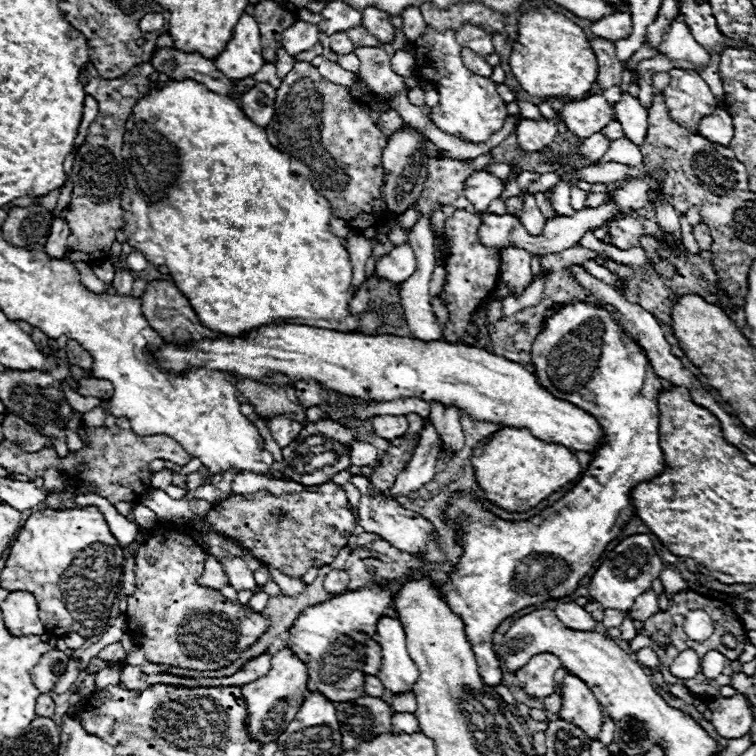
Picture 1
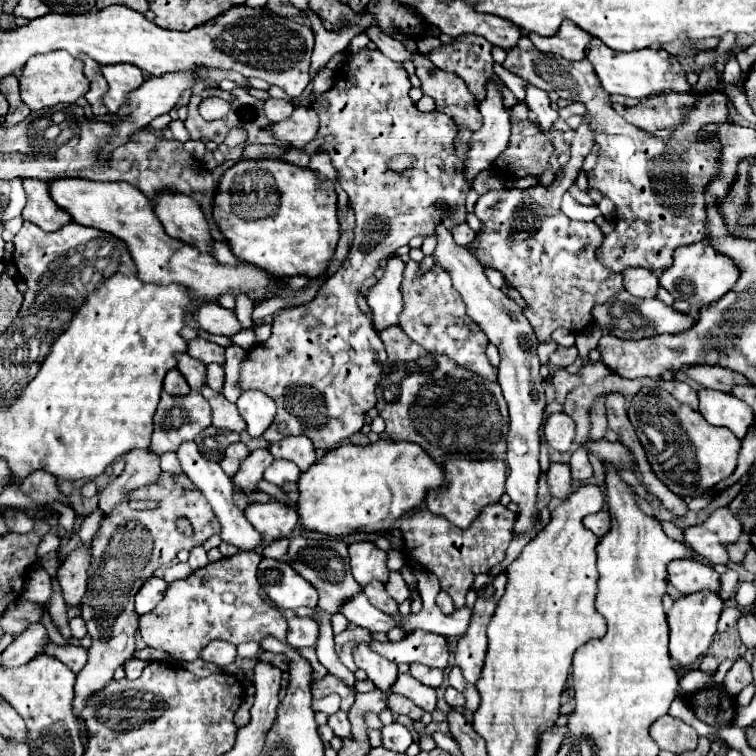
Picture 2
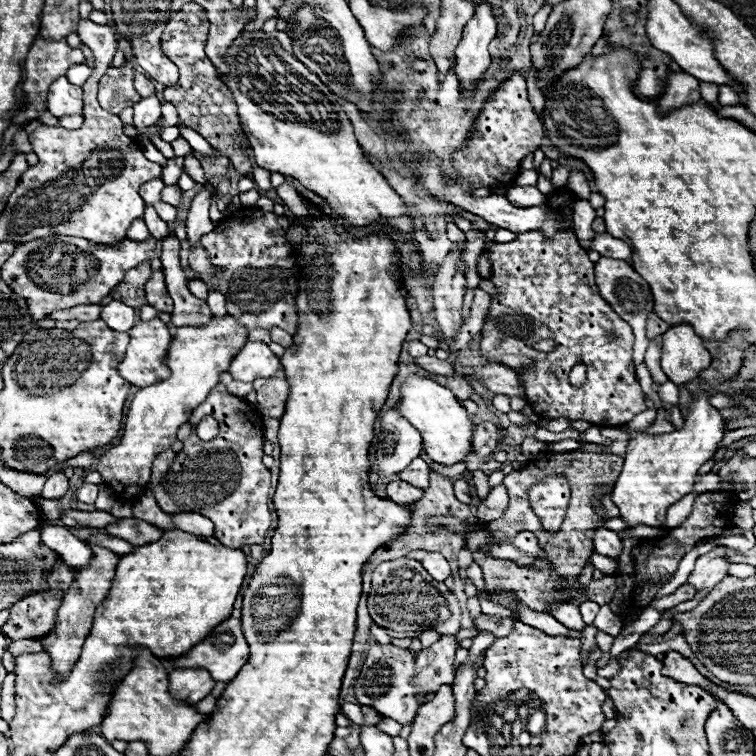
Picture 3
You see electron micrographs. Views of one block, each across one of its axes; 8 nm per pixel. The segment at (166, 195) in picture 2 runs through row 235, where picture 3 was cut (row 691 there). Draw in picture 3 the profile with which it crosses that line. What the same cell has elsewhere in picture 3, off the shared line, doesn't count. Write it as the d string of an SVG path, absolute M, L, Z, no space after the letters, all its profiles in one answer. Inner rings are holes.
M170 670L168 682L168 694L188 706L204 700L216 684L206 670Z

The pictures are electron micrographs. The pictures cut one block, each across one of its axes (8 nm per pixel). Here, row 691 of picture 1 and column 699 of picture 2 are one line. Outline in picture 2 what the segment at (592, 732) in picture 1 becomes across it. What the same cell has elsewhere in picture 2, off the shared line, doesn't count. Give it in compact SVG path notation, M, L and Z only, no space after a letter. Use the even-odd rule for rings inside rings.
M672 560L668 564L668 582L682 594L692 594L700 590L718 592L720 574L696 560Z

